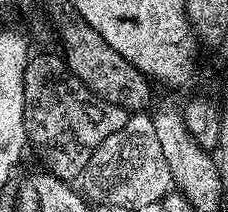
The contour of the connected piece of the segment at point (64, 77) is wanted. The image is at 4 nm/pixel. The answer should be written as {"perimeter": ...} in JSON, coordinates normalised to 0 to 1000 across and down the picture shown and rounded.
{"perimeter":[[[184,245],[154,250],[114,297],[105,340],[105,604],[114,665],[167,703],[202,759],[197,797],[250,840],[355,844],[404,717],[439,698],[447,651],[513,613],[548,571],[548,538],[504,519],[382,439],[338,377],[316,368],[272,297],[237,274],[197,274]]]}

